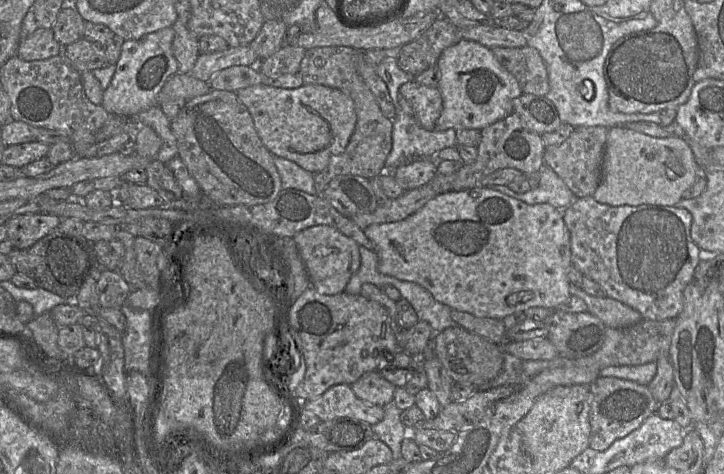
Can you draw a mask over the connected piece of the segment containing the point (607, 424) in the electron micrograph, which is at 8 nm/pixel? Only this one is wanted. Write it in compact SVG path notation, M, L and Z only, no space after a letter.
M599 376L588 386L591 392L589 447L599 452L606 450L614 441L639 428L644 420L657 413L660 405L647 385L634 381Z

